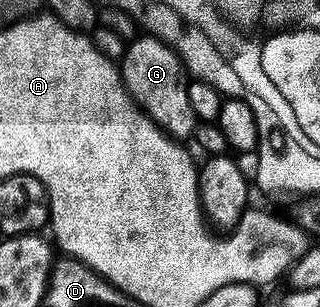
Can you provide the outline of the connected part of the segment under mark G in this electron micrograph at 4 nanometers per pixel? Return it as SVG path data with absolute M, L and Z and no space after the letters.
M147 33L127 43L127 51L121 60L121 78L131 96L132 103L146 113L163 134L176 141L187 141L194 136L197 120L193 105L189 105L187 85L189 76L175 52L175 48Z

